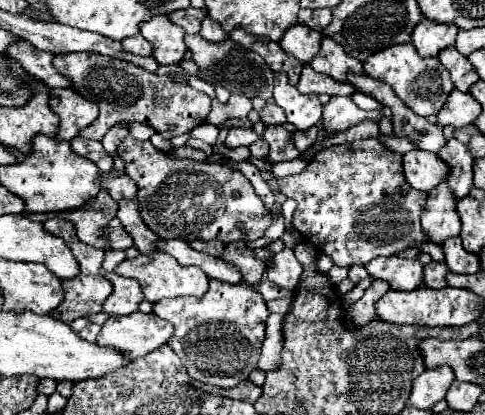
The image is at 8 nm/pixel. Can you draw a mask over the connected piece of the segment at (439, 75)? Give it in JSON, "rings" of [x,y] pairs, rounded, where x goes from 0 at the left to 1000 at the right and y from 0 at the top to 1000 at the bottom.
{"rings":[[[816,106],[804,116],[792,116],[788,125],[775,125],[751,149],[751,173],[767,183],[771,193],[800,198],[816,231],[862,280],[891,280],[903,275],[924,236],[924,227],[936,217],[936,198],[928,193],[928,173],[911,159],[903,140],[874,140],[858,125],[849,106]]]}

